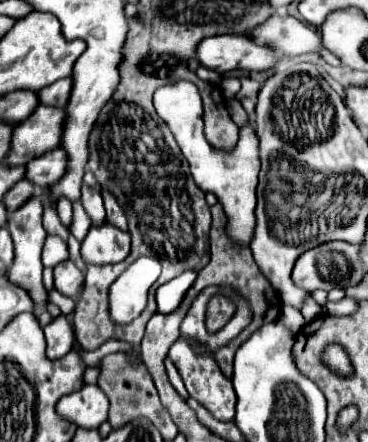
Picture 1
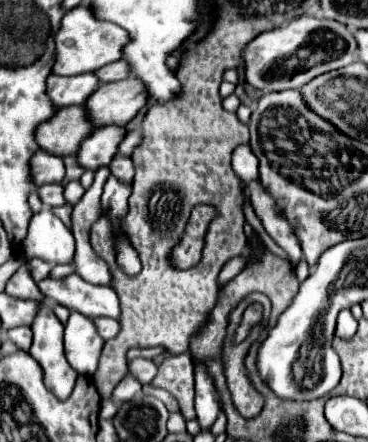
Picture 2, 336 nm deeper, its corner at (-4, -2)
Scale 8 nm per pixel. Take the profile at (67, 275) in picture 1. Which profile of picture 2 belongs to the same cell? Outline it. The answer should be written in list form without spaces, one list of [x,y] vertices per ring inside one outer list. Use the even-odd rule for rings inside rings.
[[[70,274],[68,278],[54,280],[46,278],[38,284],[40,292],[66,306],[68,310],[78,310],[90,318],[118,318],[120,316],[120,300],[118,294],[110,286],[96,286],[82,280],[78,274]]]

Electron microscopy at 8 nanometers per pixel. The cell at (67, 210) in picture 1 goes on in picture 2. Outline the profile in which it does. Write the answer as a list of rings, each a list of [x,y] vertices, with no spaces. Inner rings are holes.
[[[78,180],[68,182],[66,188],[64,188],[64,196],[66,196],[66,200],[68,200],[70,206],[72,206],[74,202],[78,202],[78,200],[82,198],[82,194],[84,194],[84,188],[82,188],[82,184],[80,184]]]

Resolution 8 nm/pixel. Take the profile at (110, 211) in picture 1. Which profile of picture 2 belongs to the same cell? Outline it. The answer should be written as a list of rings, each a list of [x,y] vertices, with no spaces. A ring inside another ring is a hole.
[[[116,156],[110,164],[110,170],[114,176],[118,176],[118,180],[122,180],[124,184],[130,184],[134,178],[134,164],[128,156]]]

